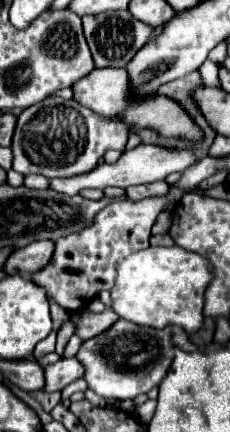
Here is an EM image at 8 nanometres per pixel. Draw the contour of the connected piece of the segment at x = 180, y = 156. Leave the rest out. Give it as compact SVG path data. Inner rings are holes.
M139 144L137 148L123 152L121 158L117 162L113 162L113 164L99 162L91 172L61 178L61 180L49 180L49 190L55 190L55 192L67 194L67 196L75 196L85 188L99 188L99 190L103 190L107 186L129 188L133 184L149 184L149 182L165 180L171 172L183 172L185 168L189 168L189 164L195 164L195 162L197 162L197 158L187 150L165 150L165 148L159 148L159 146Z

